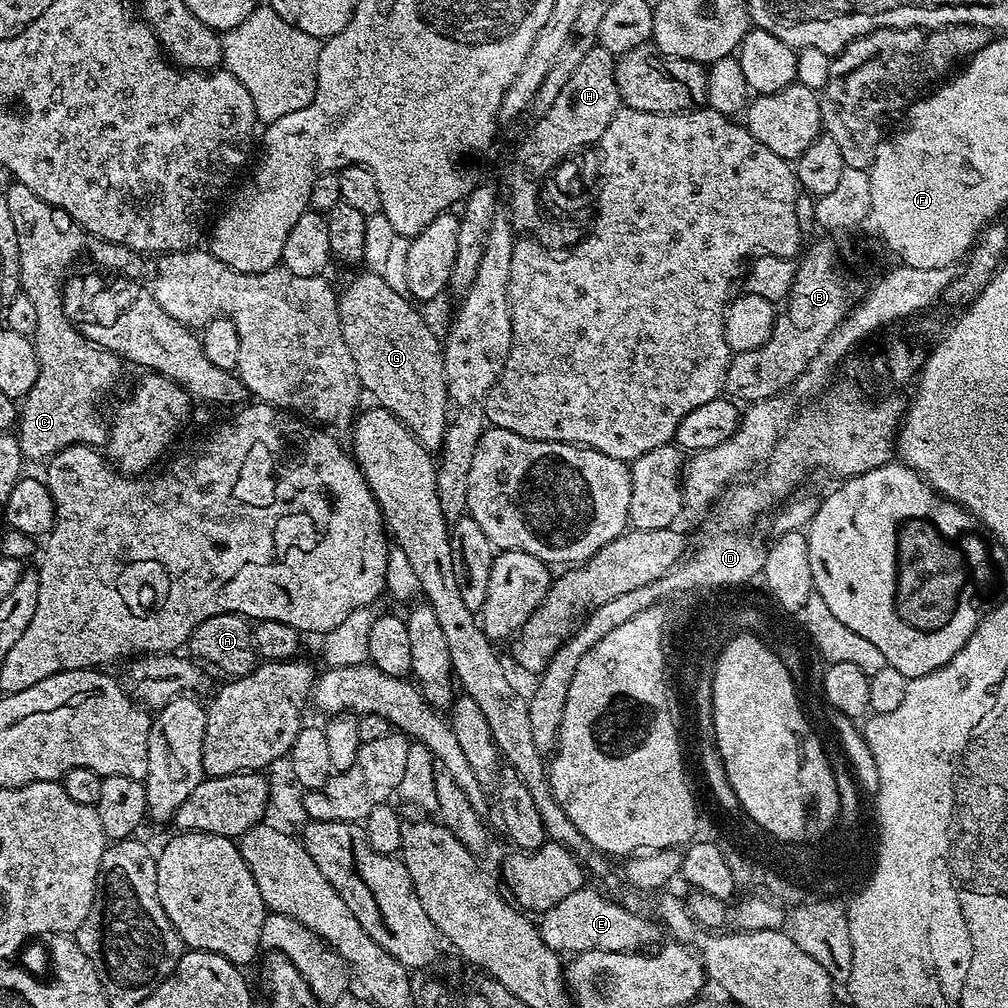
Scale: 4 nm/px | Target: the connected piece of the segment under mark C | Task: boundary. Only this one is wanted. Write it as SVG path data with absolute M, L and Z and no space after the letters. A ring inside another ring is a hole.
M12 182L6 189L6 195L10 202L10 214L14 214L14 230L18 234L18 270L20 271L20 290L30 298L38 314L38 330L34 337L36 353L38 354L38 382L24 397L18 408L18 439L20 452L25 461L41 460L47 462L59 454L64 448L75 444L88 444L100 446L107 441L108 428L106 420L100 417L96 407L100 399L115 386L120 380L120 367L122 361L110 350L99 348L94 342L90 342L70 322L70 318L64 309L64 285L69 275L68 267L76 256L76 251L83 246L85 237L67 236L64 228L55 220L54 209L38 194L30 191L25 184Z

